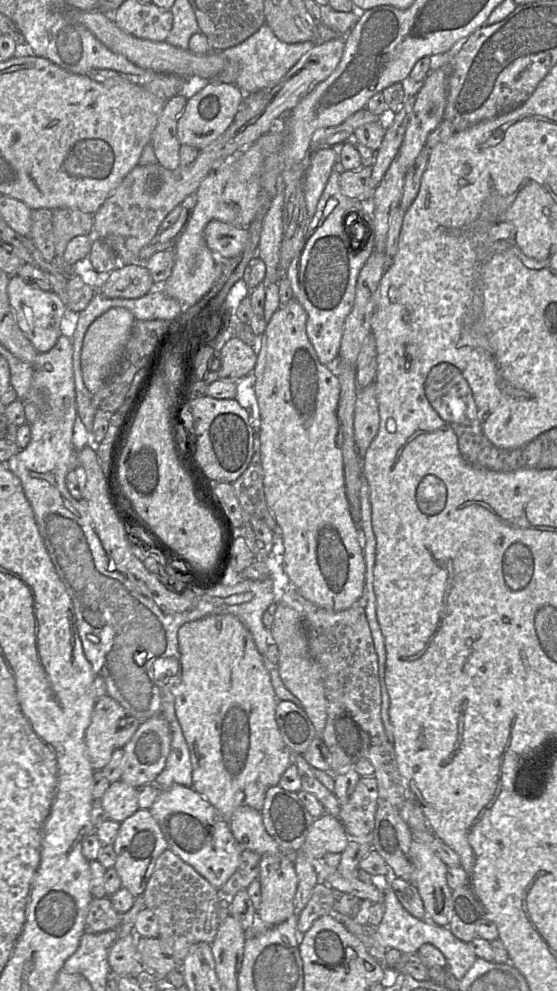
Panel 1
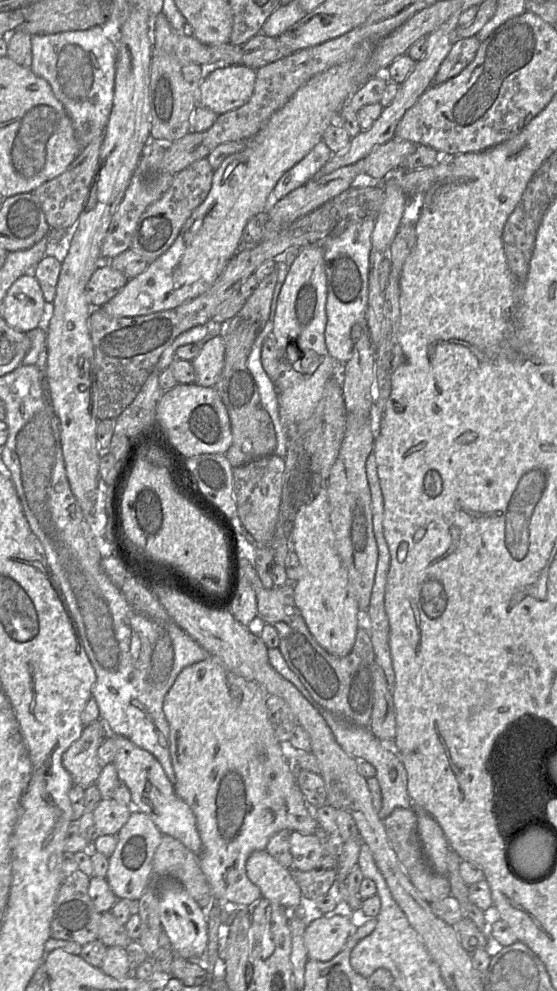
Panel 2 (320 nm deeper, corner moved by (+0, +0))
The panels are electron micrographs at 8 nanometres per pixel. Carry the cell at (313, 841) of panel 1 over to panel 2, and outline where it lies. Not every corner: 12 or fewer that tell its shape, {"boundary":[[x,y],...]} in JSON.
{"boundary":[[266,850],[253,852],[246,874],[262,898],[286,910],[300,905],[290,873]]}

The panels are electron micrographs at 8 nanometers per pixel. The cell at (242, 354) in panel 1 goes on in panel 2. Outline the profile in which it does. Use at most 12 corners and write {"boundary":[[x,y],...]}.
{"boundary":[[221,336],[206,341],[191,361],[195,384],[214,387],[223,365]]}

